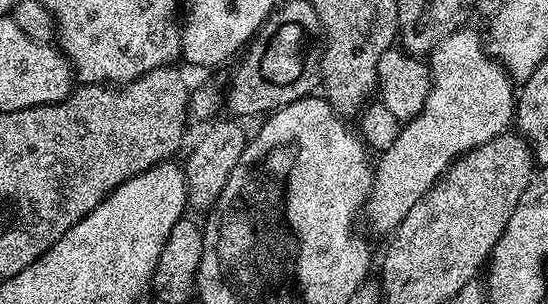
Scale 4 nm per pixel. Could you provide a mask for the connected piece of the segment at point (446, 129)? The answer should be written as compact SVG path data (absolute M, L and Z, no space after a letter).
M469 28L458 29L433 50L427 61L433 78L433 90L427 95L427 103L423 103L423 111L402 124L395 143L391 143L386 153L380 154L378 161L381 162L376 162L373 190L365 202L363 217L364 220L369 220L370 227L377 233L392 234L399 223L403 223L407 211L411 211L411 207L415 207L415 203L419 203L419 199L427 195L429 188L441 180L458 157L495 139L514 124L515 82L506 73L505 66L489 52L482 34L480 37L475 30Z

